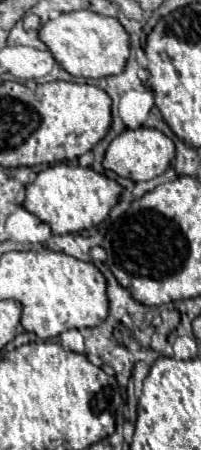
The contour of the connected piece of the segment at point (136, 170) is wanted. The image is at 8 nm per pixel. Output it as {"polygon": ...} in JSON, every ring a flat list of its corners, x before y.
{"polygon":[[139,127,139,129,127,129,111,141,103,159,103,167,133,181,149,181,157,175,163,175,173,159,175,159,175,143,165,133,151,127]]}

